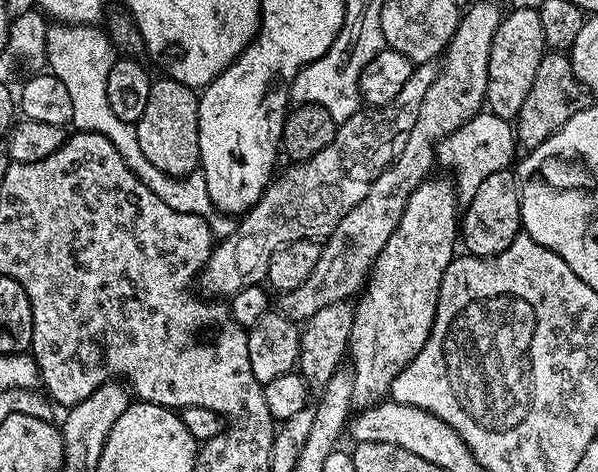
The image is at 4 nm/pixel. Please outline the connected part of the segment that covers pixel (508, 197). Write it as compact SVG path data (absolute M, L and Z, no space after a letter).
M503 170L488 175L465 207L466 217L461 217L460 234L466 238L465 251L471 256L500 254L508 250L508 246L523 231L520 184L513 171Z

